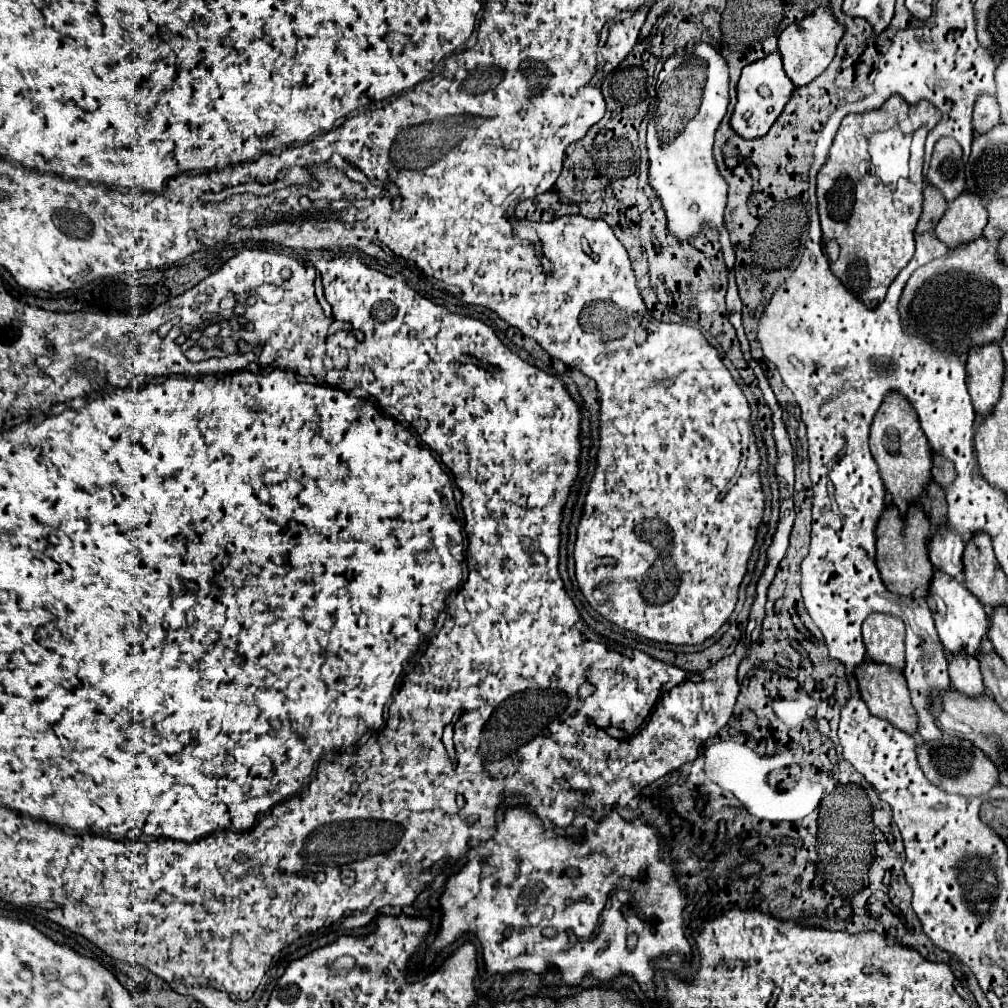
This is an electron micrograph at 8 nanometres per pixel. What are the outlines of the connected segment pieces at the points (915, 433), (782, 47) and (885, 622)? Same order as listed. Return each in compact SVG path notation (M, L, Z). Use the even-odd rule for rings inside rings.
M889 392L877 410L873 424L871 424L871 452L875 462L879 464L879 474L883 478L885 488L889 490L893 504L905 512L909 502L919 498L919 492L923 492L923 484L931 480L931 446L919 426L919 418L899 392Z
M827 4L827 6L819 6L811 16L805 16L803 20L789 24L779 34L779 52L781 52L783 68L797 88L809 84L813 78L825 72L825 68L835 56L835 48L843 38L843 32L845 32L845 26L837 22L835 14L831 12L831 6Z
M871 614L863 622L863 642L867 648L867 656L875 662L885 662L903 670L905 666L905 642L903 640L905 640L905 624L901 622L901 618L893 614Z

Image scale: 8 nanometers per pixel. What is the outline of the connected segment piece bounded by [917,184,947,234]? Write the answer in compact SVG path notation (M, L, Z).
M931 184L925 186L923 190L923 214L919 218L919 224L917 224L917 234L921 232L927 232L927 230L933 230L939 222L939 218L943 216L943 212L947 210L947 202L945 202L945 196Z

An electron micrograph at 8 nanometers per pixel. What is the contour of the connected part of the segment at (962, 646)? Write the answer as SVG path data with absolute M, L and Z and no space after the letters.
M935 570L929 590L927 590L927 606L933 612L937 634L943 646L947 648L947 652L955 654L955 652L965 650L971 656L977 654L981 646L981 638L987 634L987 628L989 628L989 616L985 612L985 606L963 586L961 580L941 570Z

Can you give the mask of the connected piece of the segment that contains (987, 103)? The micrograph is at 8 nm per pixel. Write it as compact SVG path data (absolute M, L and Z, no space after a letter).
M981 94L975 100L975 108L973 108L973 128L975 128L975 132L987 132L999 120L1001 120L1001 116L999 116L997 98L989 96L989 94Z

